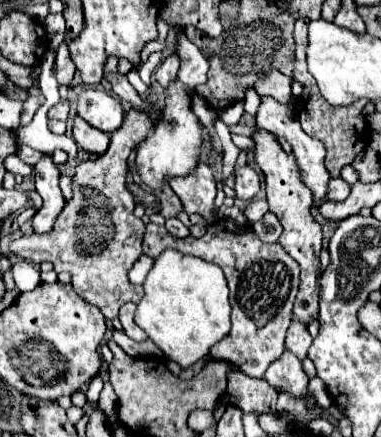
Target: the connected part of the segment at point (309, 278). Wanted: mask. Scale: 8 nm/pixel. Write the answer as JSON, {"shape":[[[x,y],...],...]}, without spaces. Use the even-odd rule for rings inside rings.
{"shape":[[[258,131],[254,135],[254,157],[260,169],[264,171],[266,177],[266,193],[268,193],[268,203],[270,211],[278,217],[282,225],[282,235],[278,243],[282,249],[300,265],[300,291],[294,301],[292,309],[292,321],[298,321],[302,325],[308,325],[312,319],[318,319],[318,279],[320,279],[320,249],[322,249],[322,229],[312,217],[312,197],[306,185],[302,185],[300,175],[298,175],[298,165],[292,155],[284,153],[276,141],[276,137],[268,131]]]}

